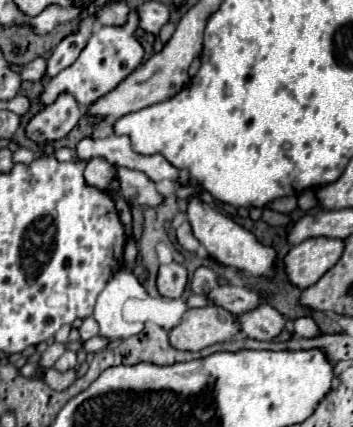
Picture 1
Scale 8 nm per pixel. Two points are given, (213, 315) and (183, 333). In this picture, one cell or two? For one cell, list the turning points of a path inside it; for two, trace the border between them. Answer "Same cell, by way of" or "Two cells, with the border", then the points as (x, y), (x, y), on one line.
Same cell, by way of (204, 329)

